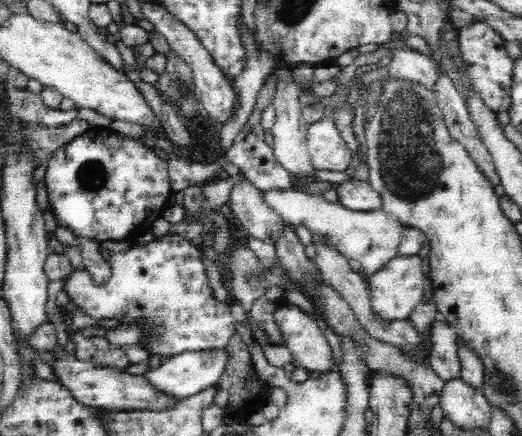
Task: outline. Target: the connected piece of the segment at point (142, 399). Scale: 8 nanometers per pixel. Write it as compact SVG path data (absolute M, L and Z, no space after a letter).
M57 346L52 351L57 359L52 367L55 379L59 379L62 386L72 392L77 402L87 407L104 409L106 411L152 411L164 412L174 408L182 398L173 398L169 394L155 390L149 380L140 375L128 375L117 368L107 368L95 365L86 360L78 360L75 355L68 355L61 347Z

